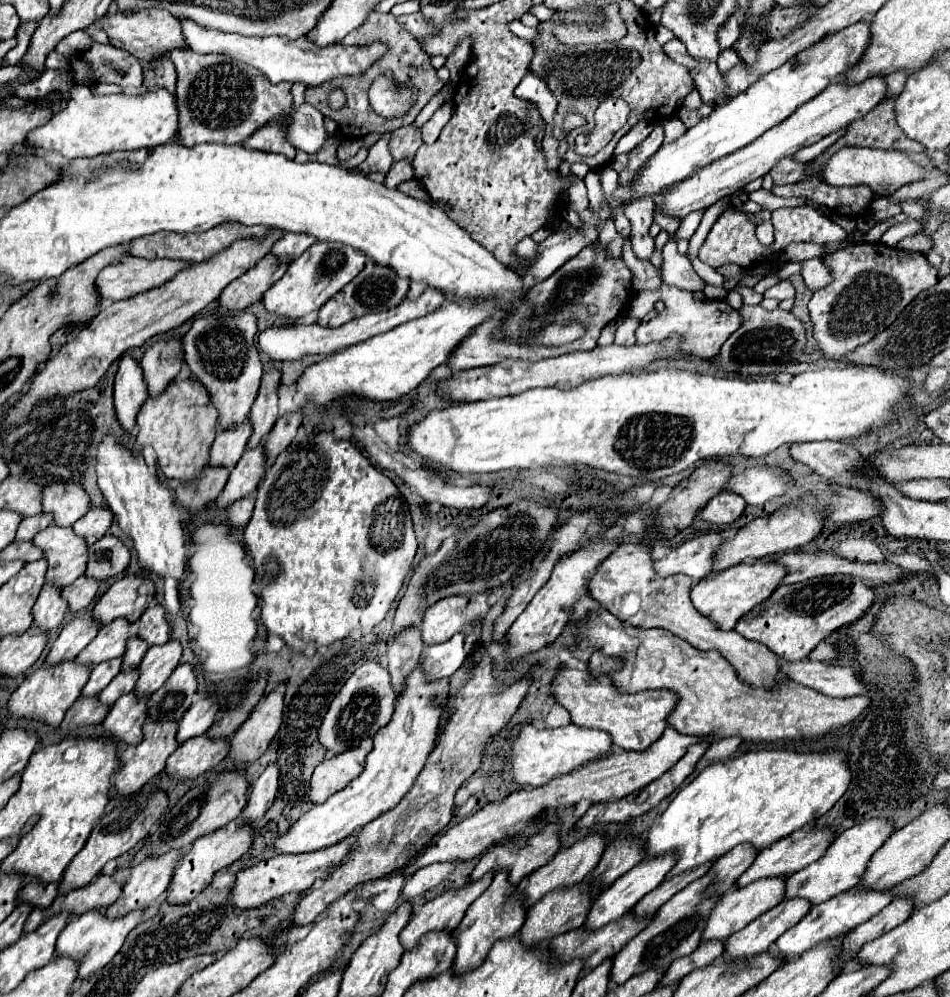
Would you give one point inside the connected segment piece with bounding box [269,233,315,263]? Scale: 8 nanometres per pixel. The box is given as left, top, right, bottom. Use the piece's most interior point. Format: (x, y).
(289, 247)

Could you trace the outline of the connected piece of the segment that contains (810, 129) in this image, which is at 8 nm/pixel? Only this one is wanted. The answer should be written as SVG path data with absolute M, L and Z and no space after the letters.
M879 75L869 77L869 79L865 79L861 83L855 83L855 85L849 85L849 83L829 85L815 99L811 99L811 103L805 103L791 117L787 117L783 123L779 123L779 127L773 127L771 131L767 131L759 139L755 139L755 143L735 151L733 155L717 159L709 167L703 167L701 171L691 175L691 179L685 179L683 183L677 183L665 195L661 213L669 213L669 215L675 215L675 217L683 219L691 211L707 209L713 203L717 203L719 199L741 191L749 181L753 181L757 177L763 177L781 159L791 157L801 147L813 145L815 141L831 135L831 133L835 133L839 129L849 127L853 121L863 119L875 105L879 105L879 101L885 97L885 93L887 93L887 81L885 81L885 77L879 77Z

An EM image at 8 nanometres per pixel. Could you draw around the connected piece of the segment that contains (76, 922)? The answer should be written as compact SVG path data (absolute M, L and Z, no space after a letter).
M89 911L81 917L73 917L57 937L55 957L71 957L73 961L79 963L77 977L89 979L91 975L101 971L107 963L111 963L111 959L119 953L127 933L141 921L141 917L143 917L143 911L135 911L123 919L105 919L99 911Z

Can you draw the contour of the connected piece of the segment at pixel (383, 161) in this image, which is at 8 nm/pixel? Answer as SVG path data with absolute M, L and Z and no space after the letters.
M391 132L384 133L381 138L370 148L369 157L357 167L359 173L371 173L371 171L389 171L391 157L389 157L388 143Z

